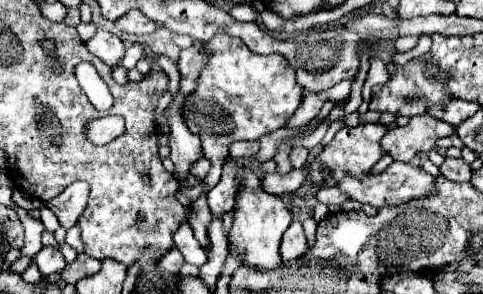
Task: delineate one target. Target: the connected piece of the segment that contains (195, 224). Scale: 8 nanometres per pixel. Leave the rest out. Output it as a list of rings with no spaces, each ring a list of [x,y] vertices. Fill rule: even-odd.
[[[202,193],[194,203],[192,203],[192,211],[188,213],[188,225],[194,231],[194,237],[200,241],[200,245],[208,251],[208,235],[206,235],[206,227],[212,219],[212,213],[208,209],[208,201],[206,201],[206,193]]]

